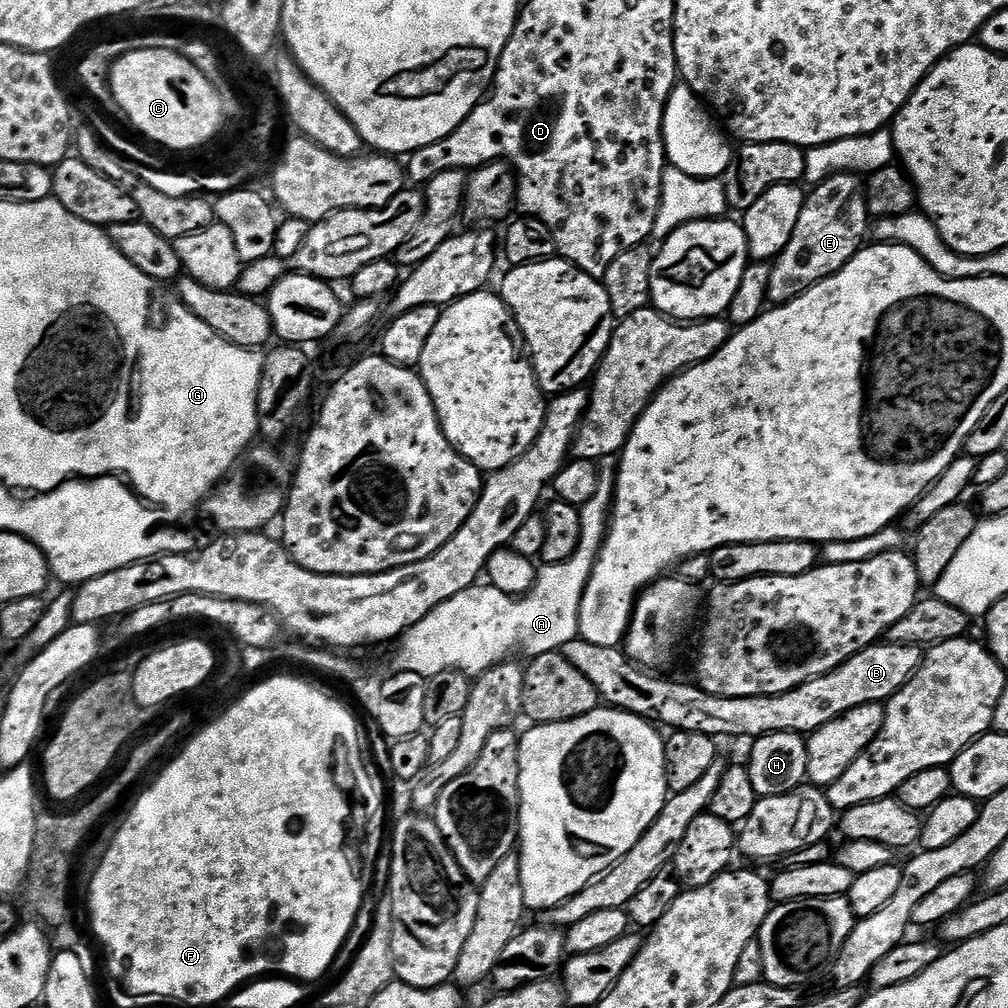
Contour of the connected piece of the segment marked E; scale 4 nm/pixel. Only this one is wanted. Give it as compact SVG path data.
M839 172L837 176L826 178L822 183L815 185L811 191L804 197L802 214L798 214L798 226L794 226L794 234L790 238L790 242L772 264L766 296L773 305L784 304L787 300L798 298L810 286L814 286L826 279L827 276L833 276L838 270L842 270L842 266L846 266L846 262L850 262L850 258L854 258L854 254L860 251L865 243L864 235L867 232L869 235L870 217L864 197L866 188L859 175Z

